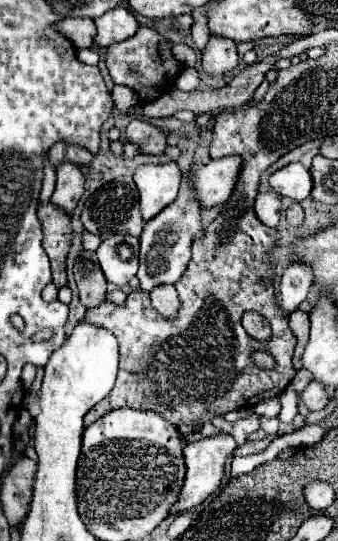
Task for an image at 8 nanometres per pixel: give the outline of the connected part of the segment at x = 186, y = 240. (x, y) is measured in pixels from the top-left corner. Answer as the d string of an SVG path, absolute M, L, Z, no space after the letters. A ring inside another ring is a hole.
M186 175L180 185L178 199L158 215L158 219L152 219L150 223L144 225L144 233L140 237L140 269L138 269L138 279L140 279L140 289L142 291L152 291L154 287L160 285L174 285L188 261L190 261L190 245L194 239L198 239L198 233L202 233L204 227L200 225L200 207L186 195Z

